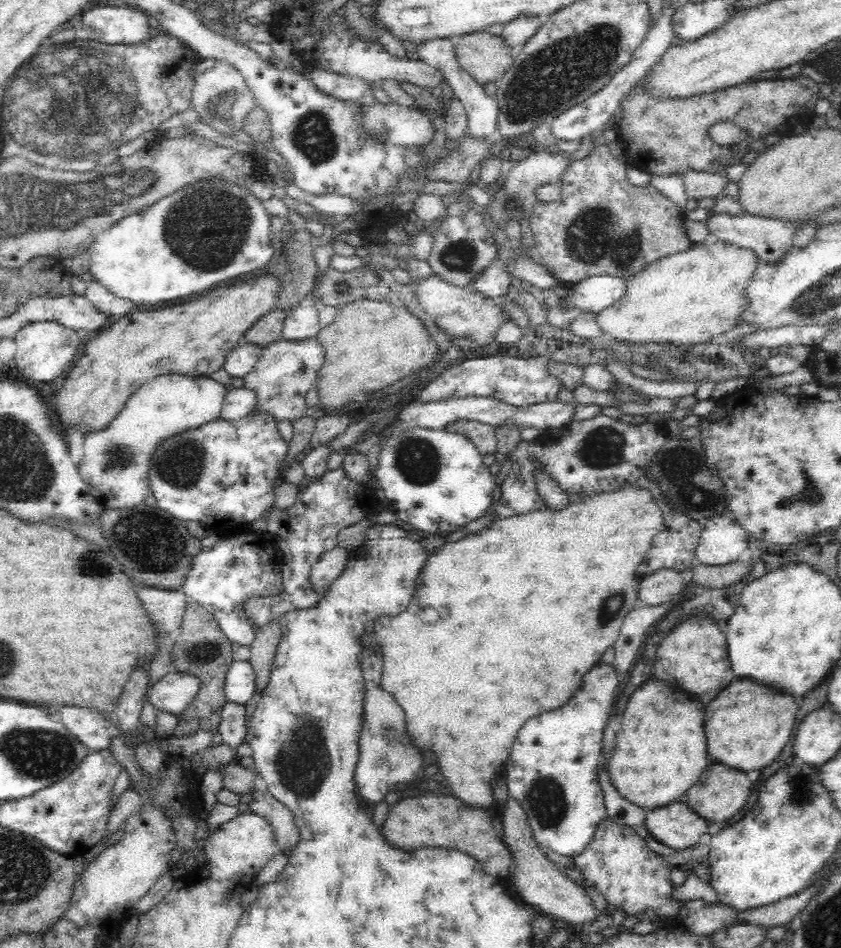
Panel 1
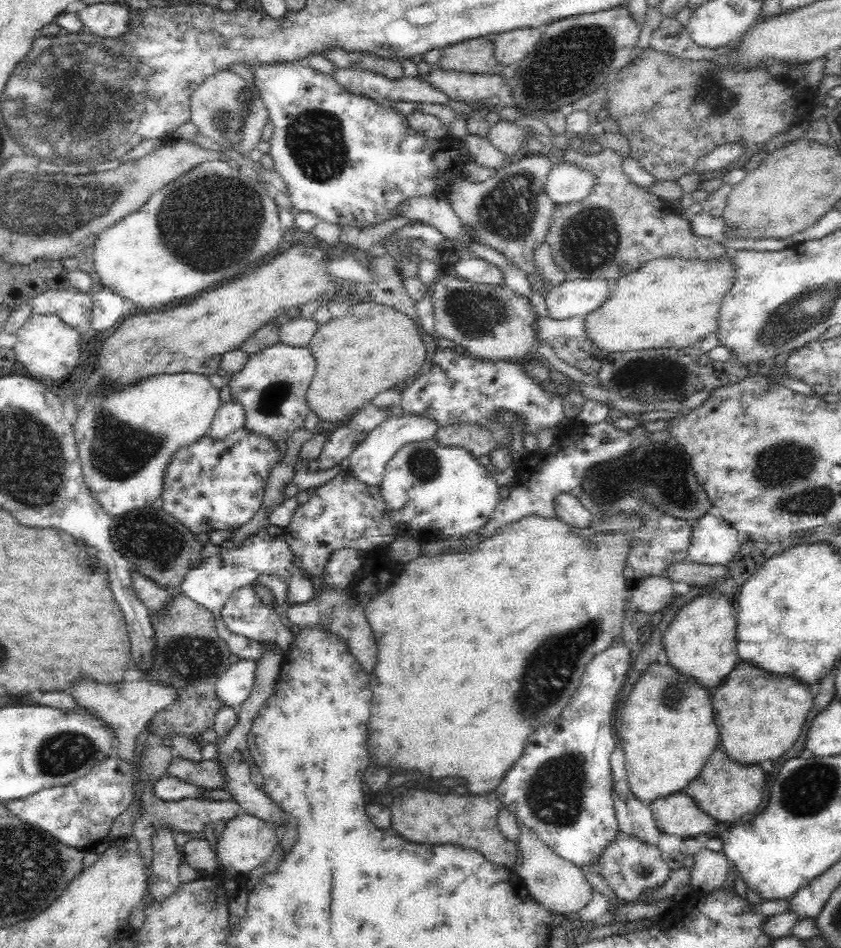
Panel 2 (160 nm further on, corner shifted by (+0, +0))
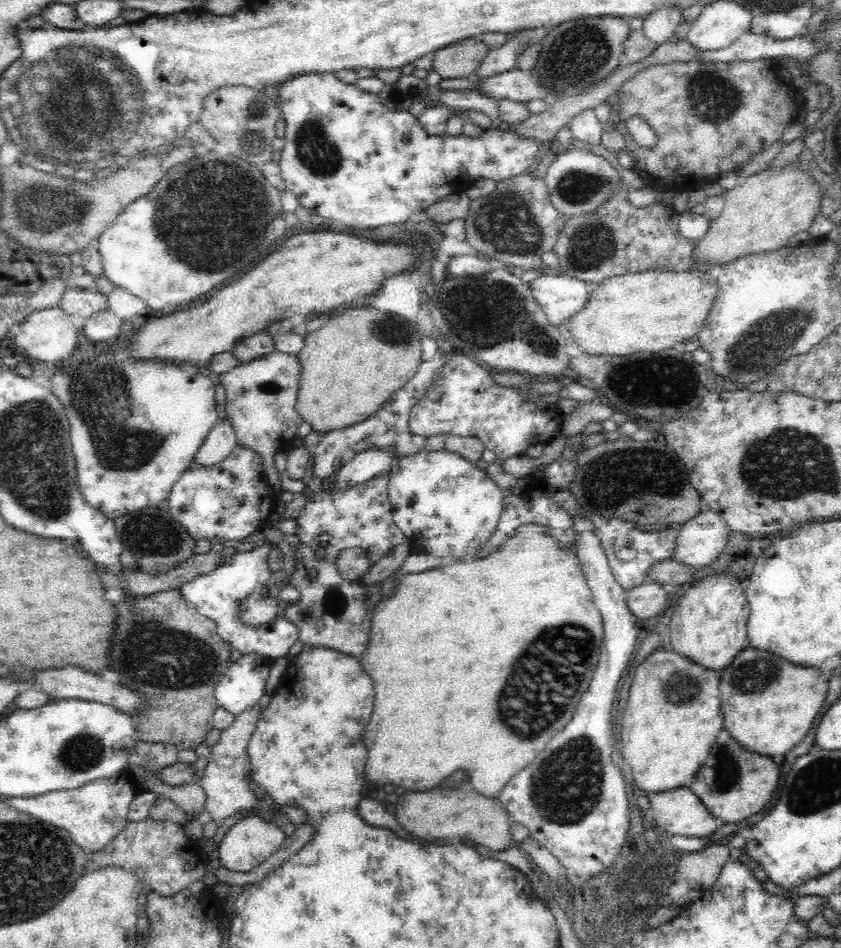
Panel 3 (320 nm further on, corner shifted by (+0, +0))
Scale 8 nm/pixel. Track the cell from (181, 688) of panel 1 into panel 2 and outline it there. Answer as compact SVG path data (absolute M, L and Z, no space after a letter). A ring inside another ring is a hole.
M146 678L137 681L98 684L94 680L80 680L70 688L74 701L84 709L93 712L104 722L114 728L117 736L117 754L126 762L132 762L135 756L135 742L138 734L142 732L151 718L166 707L170 707L177 698L177 692L171 685L161 685Z

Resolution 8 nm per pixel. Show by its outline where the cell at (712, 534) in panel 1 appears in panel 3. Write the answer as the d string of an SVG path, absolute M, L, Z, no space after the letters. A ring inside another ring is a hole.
M712 509L700 511L694 518L680 525L672 559L692 569L710 564L724 550L729 528Z

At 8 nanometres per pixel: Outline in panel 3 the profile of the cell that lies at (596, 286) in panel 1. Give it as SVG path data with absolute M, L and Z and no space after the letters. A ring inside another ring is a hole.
M543 270L529 284L534 300L546 313L550 324L559 327L584 304L592 287L559 271Z

